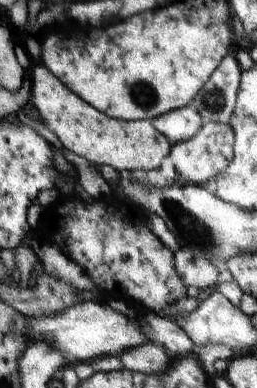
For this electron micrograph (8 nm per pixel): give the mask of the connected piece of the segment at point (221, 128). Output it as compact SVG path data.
M206 122L192 139L171 146L168 155L175 166L179 182L197 185L221 174L234 157L235 141L234 130L229 123Z

